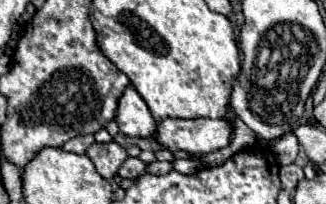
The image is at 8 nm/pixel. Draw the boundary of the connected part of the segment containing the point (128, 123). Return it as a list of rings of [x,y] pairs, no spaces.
[[[132,86],[126,88],[124,96],[118,102],[116,122],[120,126],[120,132],[132,138],[152,138],[158,128],[158,122],[152,118],[146,102]]]

